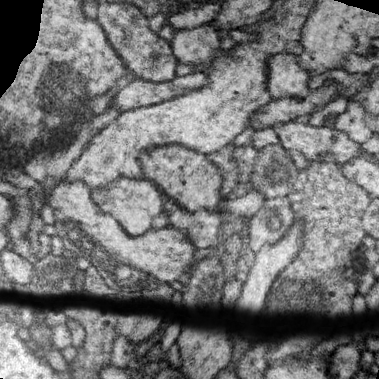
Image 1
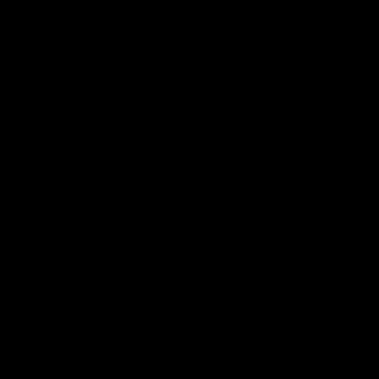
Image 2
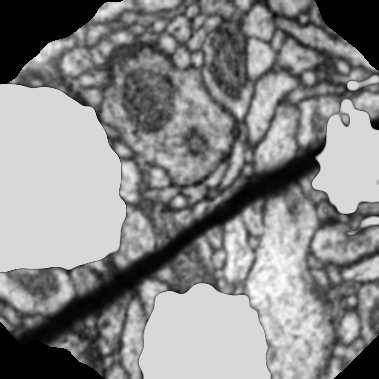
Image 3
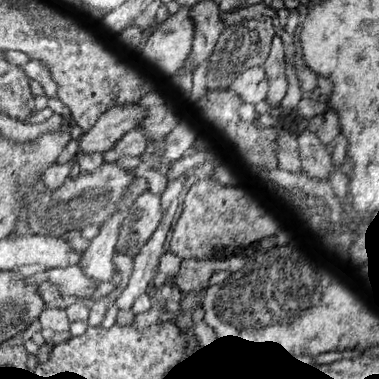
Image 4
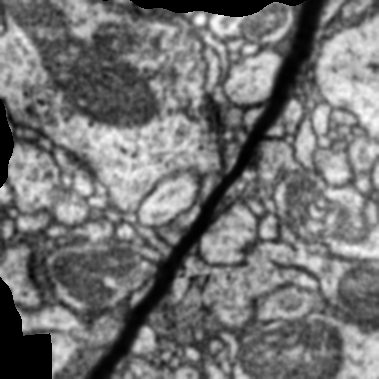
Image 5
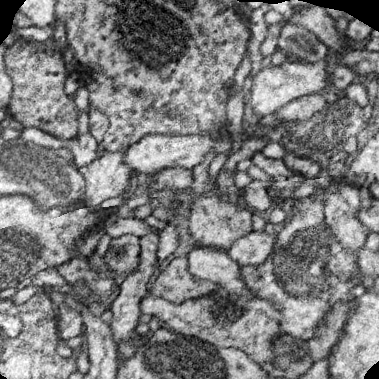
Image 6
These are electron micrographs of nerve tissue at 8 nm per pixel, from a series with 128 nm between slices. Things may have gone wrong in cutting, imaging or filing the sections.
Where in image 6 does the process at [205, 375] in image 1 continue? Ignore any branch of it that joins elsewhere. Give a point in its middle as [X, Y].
[214, 224]

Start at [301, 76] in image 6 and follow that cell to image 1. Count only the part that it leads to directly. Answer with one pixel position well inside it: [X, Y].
[135, 208]

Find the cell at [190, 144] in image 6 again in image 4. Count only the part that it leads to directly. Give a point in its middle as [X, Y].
[109, 129]

